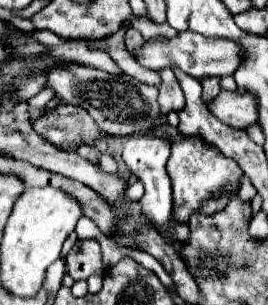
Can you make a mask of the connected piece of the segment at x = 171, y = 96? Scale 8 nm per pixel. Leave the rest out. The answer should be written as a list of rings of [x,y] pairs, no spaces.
[[[169,68],[159,70],[161,86],[159,86],[159,108],[161,108],[161,120],[169,112],[179,112],[185,106],[185,97],[175,74]]]

